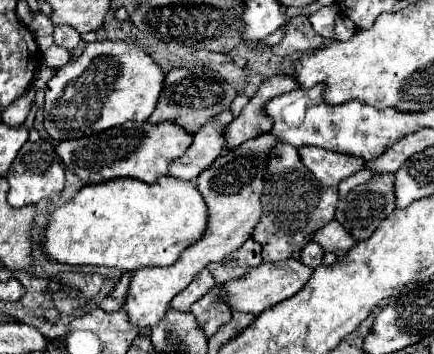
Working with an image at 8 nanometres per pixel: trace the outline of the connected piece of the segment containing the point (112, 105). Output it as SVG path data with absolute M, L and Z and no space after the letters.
M128 41L88 43L84 53L60 67L48 81L44 127L54 141L78 139L96 131L118 127L126 121L146 121L162 95L166 71L154 57Z

